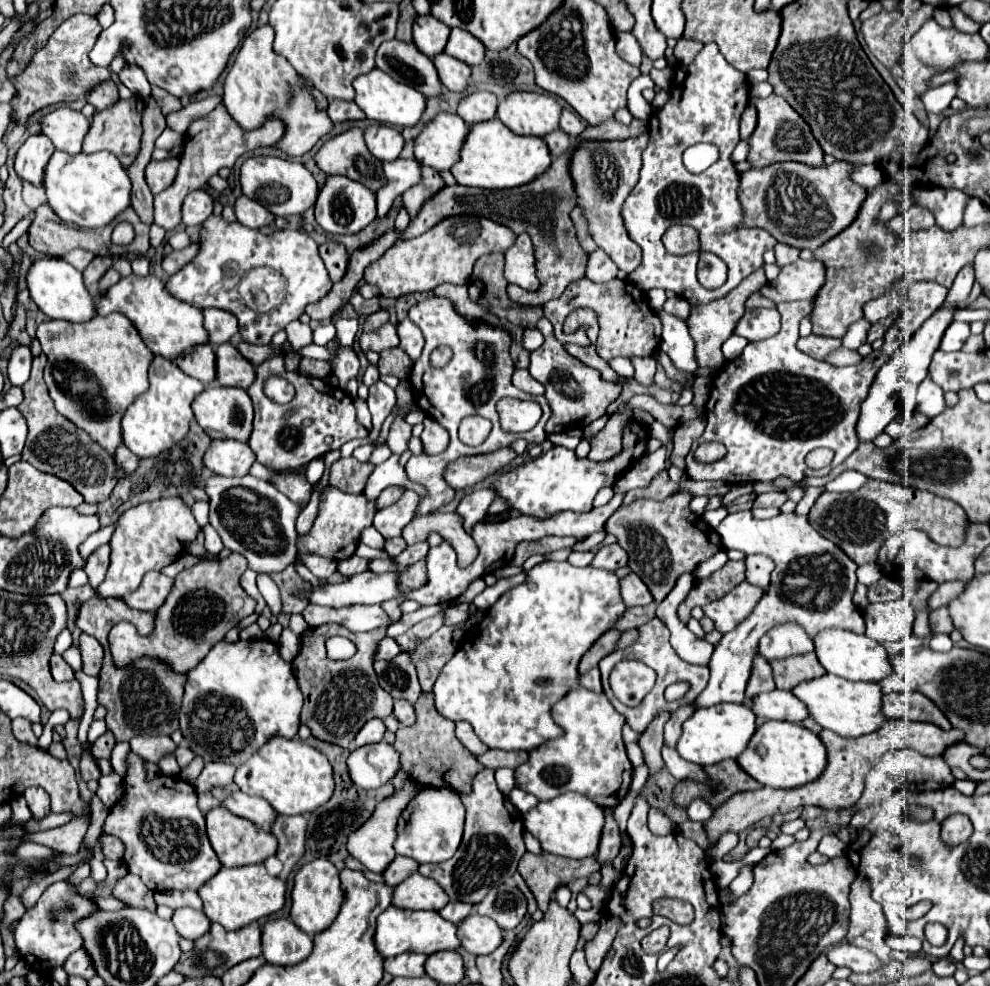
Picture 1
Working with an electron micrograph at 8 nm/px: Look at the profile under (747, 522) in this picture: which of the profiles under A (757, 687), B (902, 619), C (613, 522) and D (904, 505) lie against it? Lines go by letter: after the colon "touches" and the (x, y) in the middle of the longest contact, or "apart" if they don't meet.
A: touches (750, 677)
B: touches (864, 620)
C: touches (720, 538)
D: touches (832, 541)

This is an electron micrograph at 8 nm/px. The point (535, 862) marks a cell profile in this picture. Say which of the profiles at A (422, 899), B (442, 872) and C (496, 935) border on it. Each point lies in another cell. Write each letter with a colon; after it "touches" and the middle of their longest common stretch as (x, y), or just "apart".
A: apart
B: touches (518, 861)
C: apart

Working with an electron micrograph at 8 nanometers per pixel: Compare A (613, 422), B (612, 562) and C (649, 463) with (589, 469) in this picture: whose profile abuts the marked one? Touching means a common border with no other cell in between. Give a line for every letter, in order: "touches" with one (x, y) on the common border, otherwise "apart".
A: touches (618, 451)
B: apart
C: touches (629, 468)

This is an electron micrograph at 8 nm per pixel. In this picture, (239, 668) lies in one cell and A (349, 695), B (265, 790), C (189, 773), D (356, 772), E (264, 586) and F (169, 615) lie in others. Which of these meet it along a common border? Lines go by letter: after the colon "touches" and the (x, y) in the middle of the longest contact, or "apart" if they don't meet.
A: touches (299, 691)
B: touches (263, 745)
C: touches (201, 758)
D: apart
E: apart
F: touches (205, 655)

